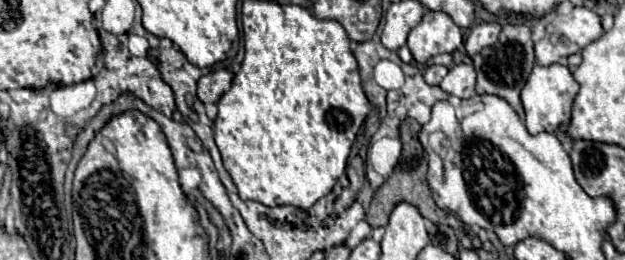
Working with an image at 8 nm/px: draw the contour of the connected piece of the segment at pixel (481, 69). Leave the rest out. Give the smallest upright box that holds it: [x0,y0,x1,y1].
[474,25,536,119]

